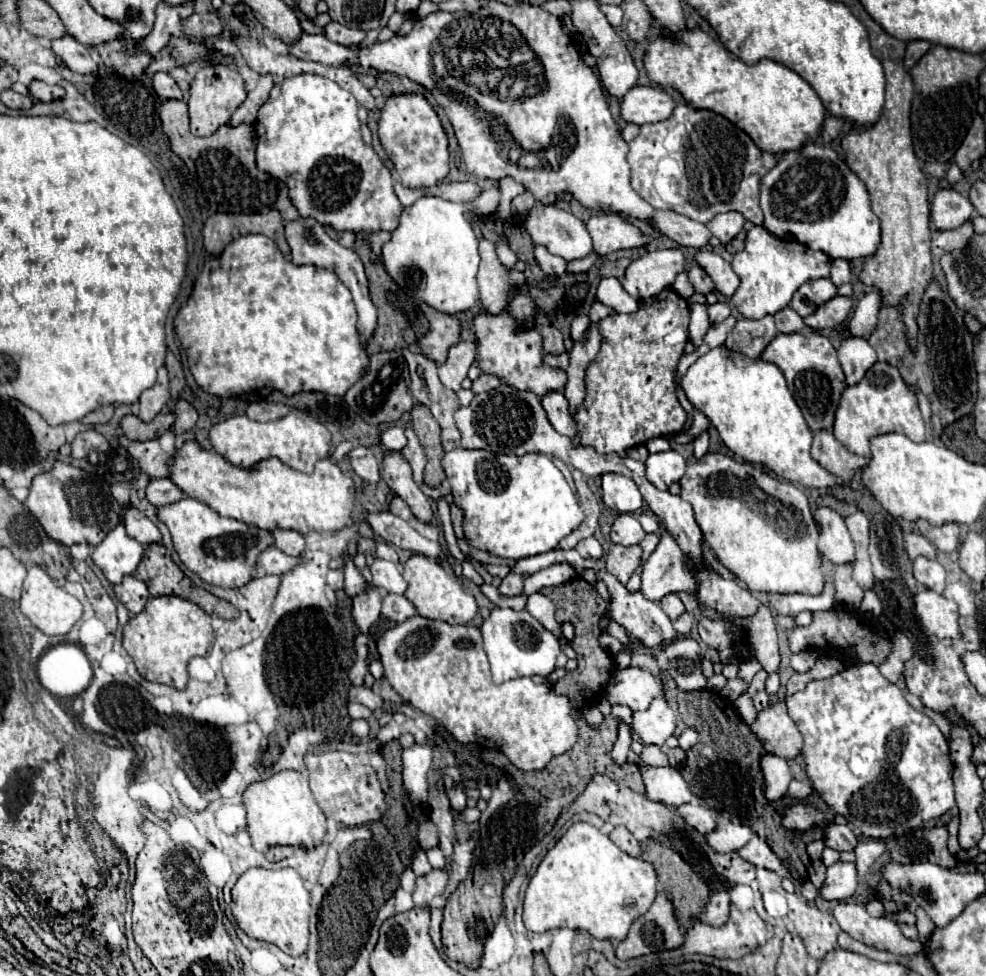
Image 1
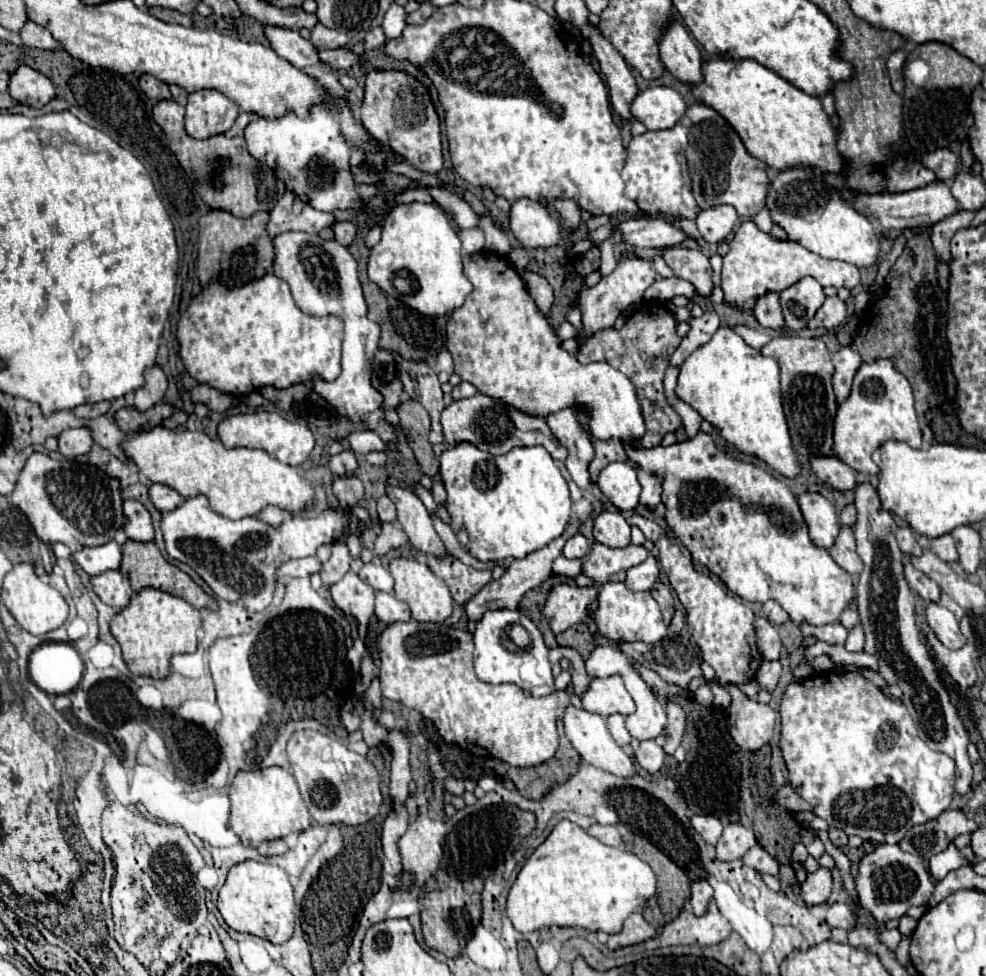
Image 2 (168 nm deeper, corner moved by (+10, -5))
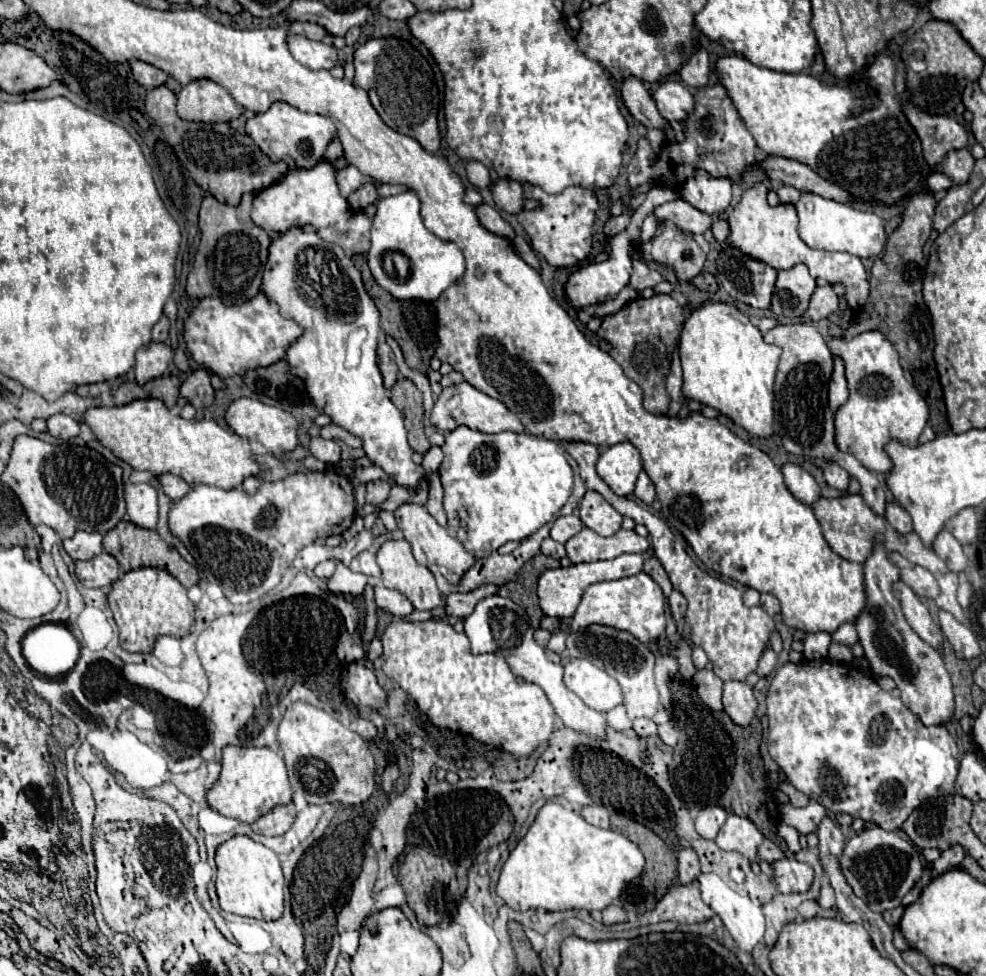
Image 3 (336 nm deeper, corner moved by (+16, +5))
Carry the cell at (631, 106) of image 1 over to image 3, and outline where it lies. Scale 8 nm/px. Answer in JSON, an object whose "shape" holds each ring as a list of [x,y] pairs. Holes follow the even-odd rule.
{"shape":[[[664,82],[654,92],[656,106],[668,122],[682,122],[694,112],[694,96],[680,82]]]}

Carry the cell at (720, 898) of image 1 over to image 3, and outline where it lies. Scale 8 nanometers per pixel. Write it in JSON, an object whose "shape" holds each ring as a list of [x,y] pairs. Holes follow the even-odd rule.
{"shape":[[[680,846],[678,850],[678,880],[682,884],[688,884],[692,880],[696,880],[696,876],[700,876],[700,862],[698,856],[692,848]]]}

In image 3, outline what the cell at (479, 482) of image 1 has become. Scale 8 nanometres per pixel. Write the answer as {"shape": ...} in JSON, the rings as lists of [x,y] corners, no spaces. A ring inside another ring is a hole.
{"shape":[[[458,426],[446,434],[442,452],[444,460],[440,464],[440,476],[444,486],[444,510],[448,514],[448,526],[470,552],[482,550],[486,546],[498,550],[510,540],[526,540],[538,528],[548,524],[572,494],[572,468],[562,446],[552,440],[540,440],[524,432],[484,434],[470,430],[468,426]]]}

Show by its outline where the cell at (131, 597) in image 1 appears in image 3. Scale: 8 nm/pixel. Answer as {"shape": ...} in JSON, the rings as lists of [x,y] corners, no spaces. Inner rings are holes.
{"shape":[[[102,552],[90,560],[78,560],[74,574],[86,588],[110,588],[120,576],[120,568],[114,556]]]}

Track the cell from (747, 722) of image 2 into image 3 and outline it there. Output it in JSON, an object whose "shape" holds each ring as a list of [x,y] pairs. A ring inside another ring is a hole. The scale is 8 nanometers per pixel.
{"shape":[[[734,680],[724,682],[722,702],[724,702],[724,712],[738,726],[748,726],[756,714],[756,708],[758,708],[752,688],[746,682],[734,682]]]}

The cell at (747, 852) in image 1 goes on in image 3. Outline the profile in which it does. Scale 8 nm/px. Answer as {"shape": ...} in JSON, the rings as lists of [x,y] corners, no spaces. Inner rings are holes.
{"shape":[[[764,840],[764,844],[758,850],[758,858],[762,858],[762,860],[766,860],[766,862],[772,864],[776,860],[782,860],[784,858],[784,852],[772,840]]]}

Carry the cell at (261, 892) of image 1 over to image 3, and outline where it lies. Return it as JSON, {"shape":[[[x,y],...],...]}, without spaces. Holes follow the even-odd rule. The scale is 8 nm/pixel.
{"shape":[[[232,836],[216,848],[216,892],[226,912],[256,920],[278,920],[284,910],[284,876],[278,856],[248,836]]]}

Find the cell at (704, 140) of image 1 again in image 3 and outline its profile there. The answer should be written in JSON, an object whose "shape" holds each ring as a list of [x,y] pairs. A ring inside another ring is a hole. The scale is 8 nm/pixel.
{"shape":[[[716,82],[714,86],[704,86],[696,94],[696,110],[684,120],[684,132],[686,140],[678,144],[664,144],[660,152],[654,158],[654,164],[650,164],[650,142],[644,138],[638,144],[638,152],[630,160],[628,166],[628,182],[632,188],[638,188],[640,184],[648,180],[660,180],[662,186],[682,186],[684,180],[698,168],[710,172],[712,176],[730,176],[732,180],[738,180],[750,164],[756,162],[756,142],[752,134],[746,130],[742,116],[738,114],[736,106],[732,104],[732,98],[728,96],[726,88]]]}

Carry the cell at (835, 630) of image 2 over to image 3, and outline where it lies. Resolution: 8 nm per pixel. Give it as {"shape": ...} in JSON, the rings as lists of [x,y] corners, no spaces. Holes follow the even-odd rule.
{"shape":[[[826,632],[808,634],[804,640],[804,656],[808,660],[824,660],[828,656],[828,646],[830,646],[830,634]]]}

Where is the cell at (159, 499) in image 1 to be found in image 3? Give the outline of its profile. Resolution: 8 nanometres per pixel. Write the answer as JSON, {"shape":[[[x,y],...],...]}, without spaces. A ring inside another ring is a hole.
{"shape":[[[162,474],[162,476],[158,476],[158,480],[160,480],[164,492],[166,492],[172,500],[182,498],[182,496],[190,490],[190,484],[188,484],[184,478],[174,476],[174,474]]]}

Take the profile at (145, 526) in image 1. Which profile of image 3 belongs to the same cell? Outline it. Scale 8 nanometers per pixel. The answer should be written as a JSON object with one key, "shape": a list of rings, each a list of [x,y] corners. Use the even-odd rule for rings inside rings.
{"shape":[[[138,482],[138,484],[128,484],[124,492],[126,492],[130,522],[142,528],[154,528],[158,522],[156,488],[148,482]]]}

